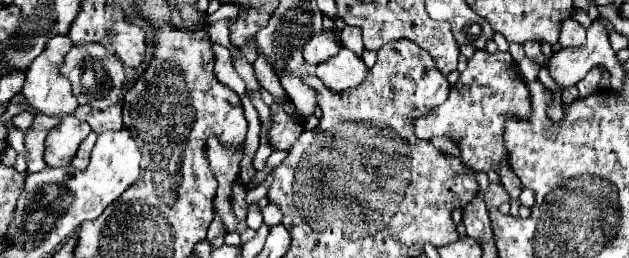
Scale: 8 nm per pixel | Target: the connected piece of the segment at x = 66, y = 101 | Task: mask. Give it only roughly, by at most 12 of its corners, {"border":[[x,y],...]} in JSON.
{"border":[[68,35],[26,69],[22,93],[34,113],[66,117],[78,107],[60,63],[74,43]]}

